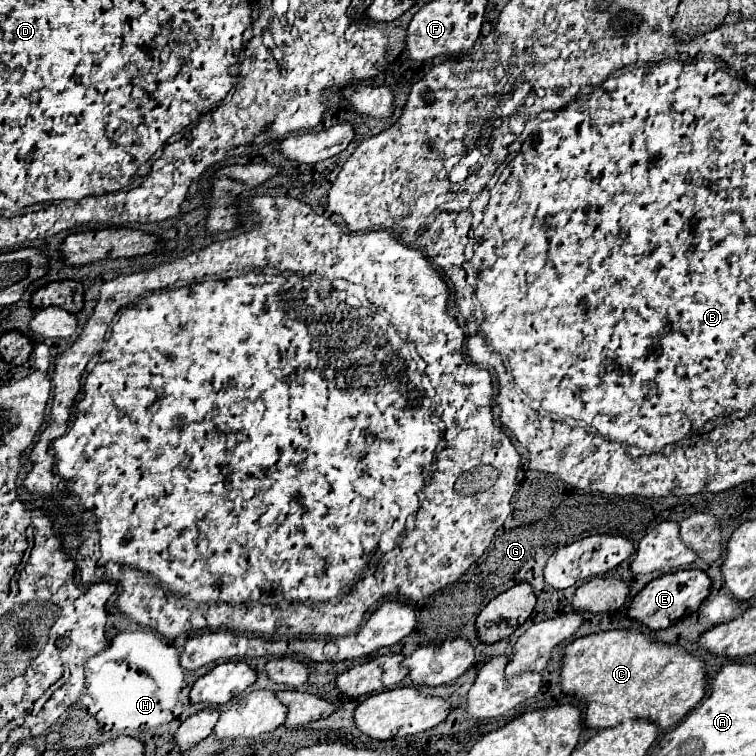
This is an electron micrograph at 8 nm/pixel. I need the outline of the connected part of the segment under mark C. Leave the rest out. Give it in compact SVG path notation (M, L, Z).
M615 629L579 637L565 647L561 657L559 687L561 693L571 693L585 707L585 727L601 731L615 727L627 719L649 719L659 729L667 731L683 721L689 709L705 697L705 667L703 661L691 657L681 647L669 647L657 641L651 641L635 629Z

